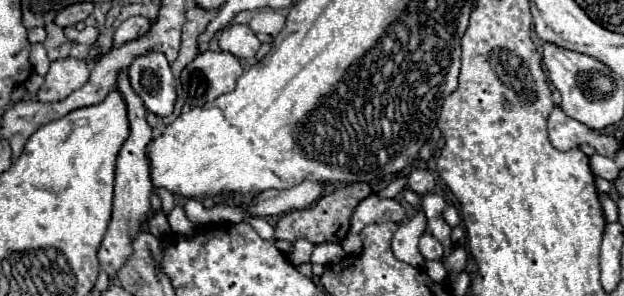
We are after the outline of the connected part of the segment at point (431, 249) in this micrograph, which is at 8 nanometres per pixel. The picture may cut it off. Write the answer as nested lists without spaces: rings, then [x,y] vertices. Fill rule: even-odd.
[[[422,234],[420,238],[420,254],[424,256],[424,260],[442,260],[444,252],[442,252],[442,244],[432,238],[430,234]]]

